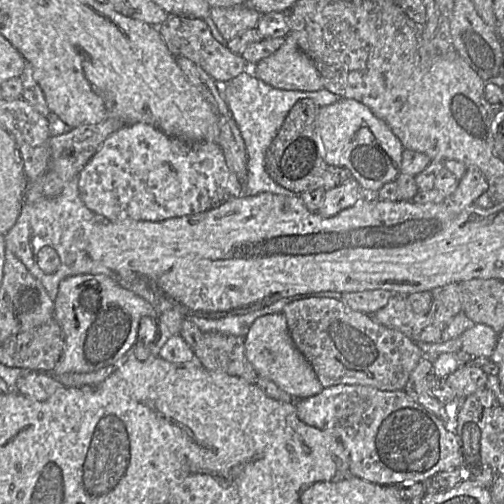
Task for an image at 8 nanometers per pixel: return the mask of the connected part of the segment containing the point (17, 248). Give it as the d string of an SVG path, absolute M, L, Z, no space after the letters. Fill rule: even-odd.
M77 179L70 182L62 191L62 193L54 198L40 198L35 201L28 201L26 195L28 193L28 186L26 187L23 203L20 214L14 226L5 234L6 248L8 248L22 263L26 266L29 272L37 278L46 289L49 296L54 300L57 296L60 282L70 276L81 274L104 274L117 280L117 273L102 263L93 260L83 249L83 228L85 224L90 224L91 221L105 219L90 211L81 199L78 191ZM43 247L53 248L59 258L60 266L56 271L46 272L38 263L38 252Z

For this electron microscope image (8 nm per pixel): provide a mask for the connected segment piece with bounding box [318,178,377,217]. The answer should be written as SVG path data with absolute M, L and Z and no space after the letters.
M354 179L326 190L322 205L318 211L323 217L332 217L344 209L354 206L363 199L376 199L377 192L365 191Z

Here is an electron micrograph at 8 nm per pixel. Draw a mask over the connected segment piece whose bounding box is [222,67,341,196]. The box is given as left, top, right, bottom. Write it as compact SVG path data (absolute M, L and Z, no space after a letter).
M250 67L249 70L239 74L235 78L225 82L222 85L222 97L224 98L226 104L229 107L229 110L235 120L241 136L245 143L246 153L247 153L247 177L245 182L242 184L242 194L243 195L256 195L262 192L270 192L274 194L280 194L284 196L299 196L298 194L293 193L292 191L282 187L277 184L268 174L265 169L265 155L271 145L273 139L275 138L277 132L282 126L287 114L294 104L301 99L311 99L319 107L331 105L341 99L340 96L324 89L318 91L298 91L298 90L282 90L275 88L266 82L259 79L253 73L253 67Z

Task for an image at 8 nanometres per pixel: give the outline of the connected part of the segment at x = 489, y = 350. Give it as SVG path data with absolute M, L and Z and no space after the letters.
M475 324L458 338L461 340L461 353L464 356L490 359L497 343L498 333L490 326Z

